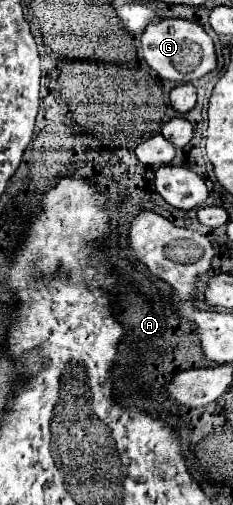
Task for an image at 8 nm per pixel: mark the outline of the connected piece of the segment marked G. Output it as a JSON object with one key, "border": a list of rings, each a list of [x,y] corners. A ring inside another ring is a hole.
{"border":[[[164,18],[160,22],[148,24],[142,34],[142,56],[146,64],[154,72],[158,72],[158,76],[180,84],[202,78],[216,68],[216,52],[212,38],[198,22],[186,18]]]}

